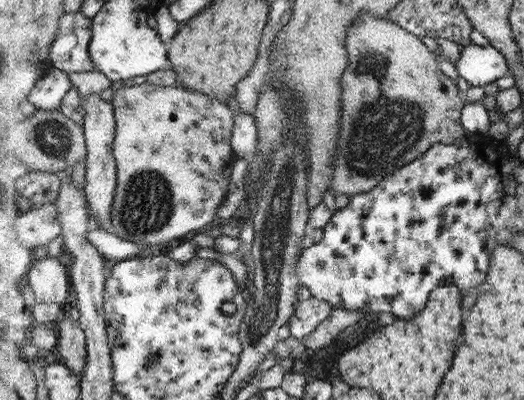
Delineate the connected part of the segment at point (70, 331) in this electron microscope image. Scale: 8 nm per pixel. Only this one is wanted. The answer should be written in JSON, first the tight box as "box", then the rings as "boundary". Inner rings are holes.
{"box":[59,315,89,378],"boundary":[[[65,315],[60,321],[59,353],[63,363],[67,364],[81,378],[89,363],[88,335],[82,321]]]}

